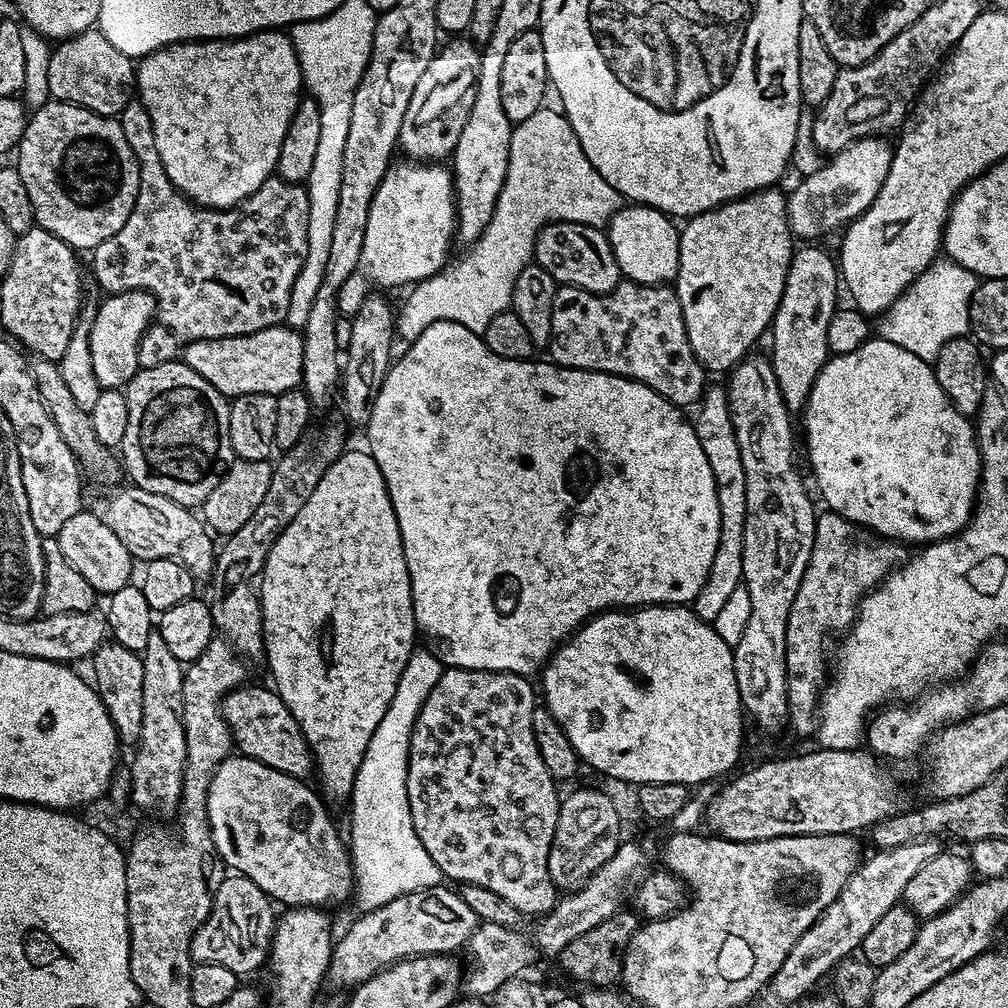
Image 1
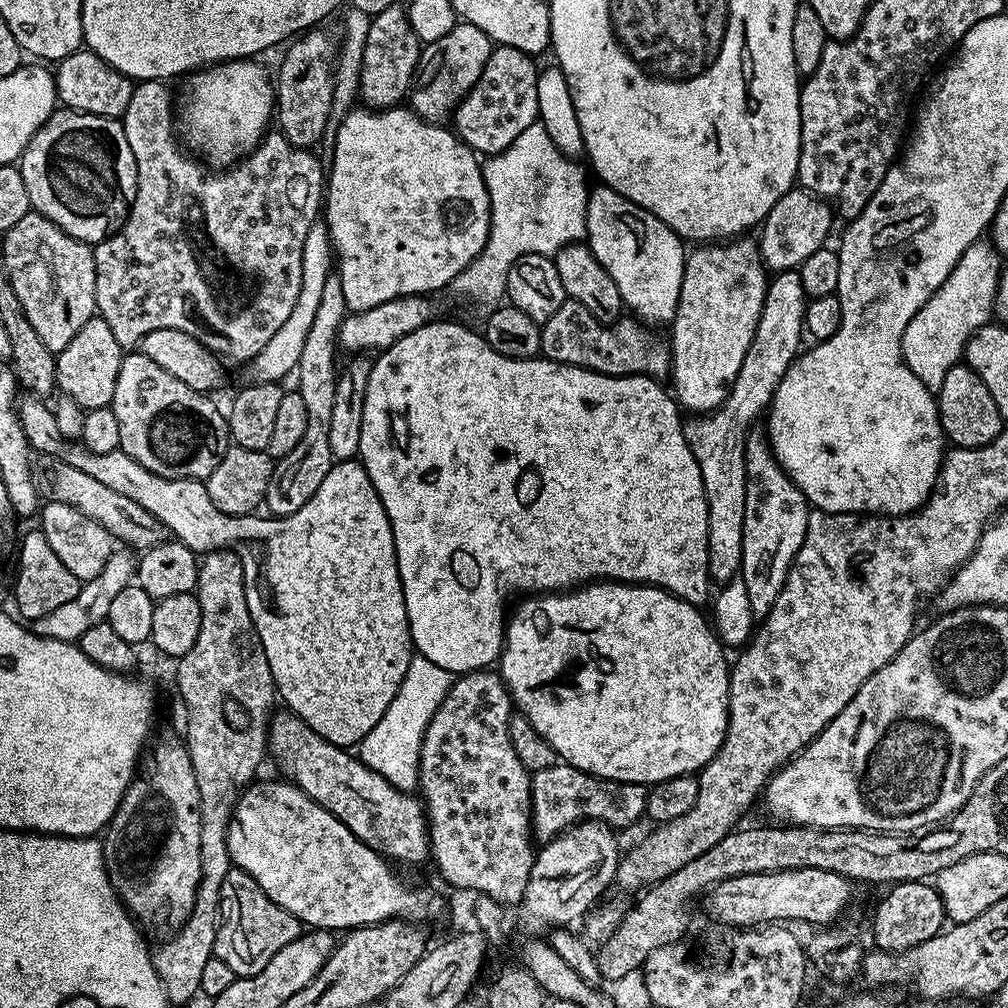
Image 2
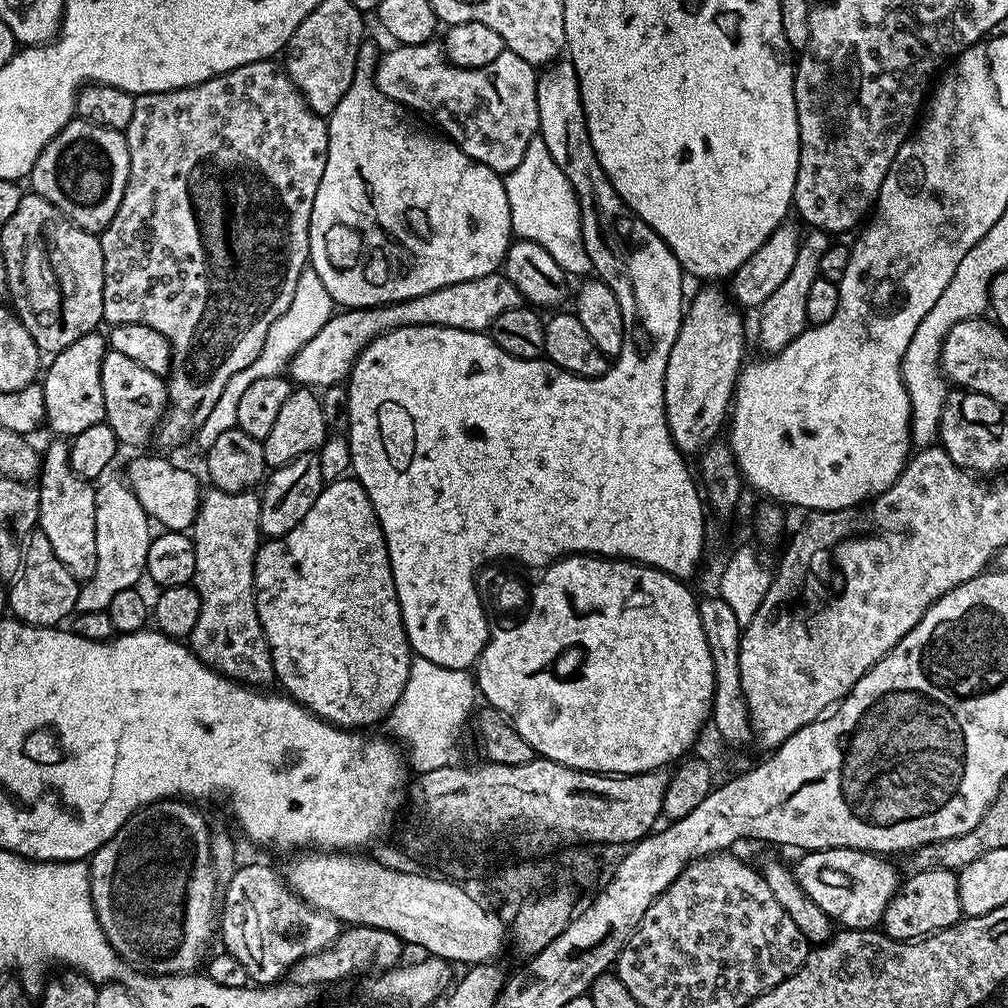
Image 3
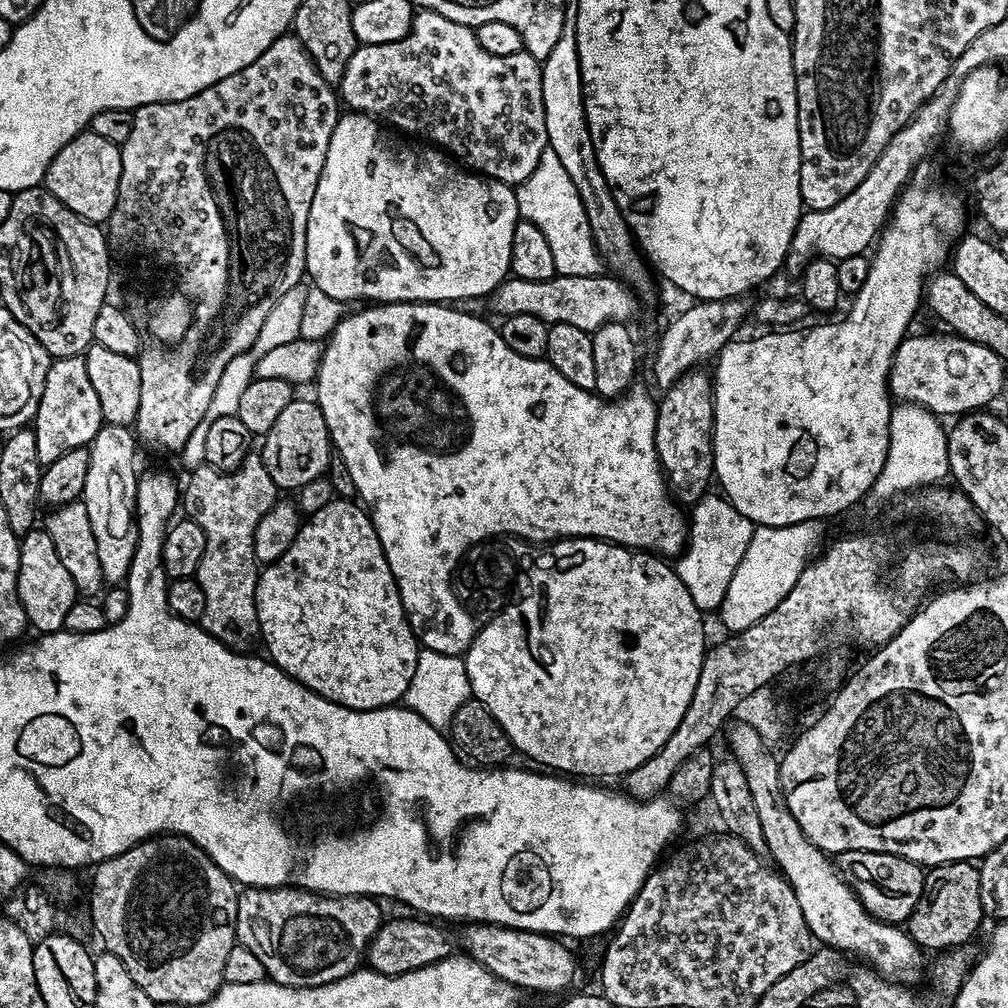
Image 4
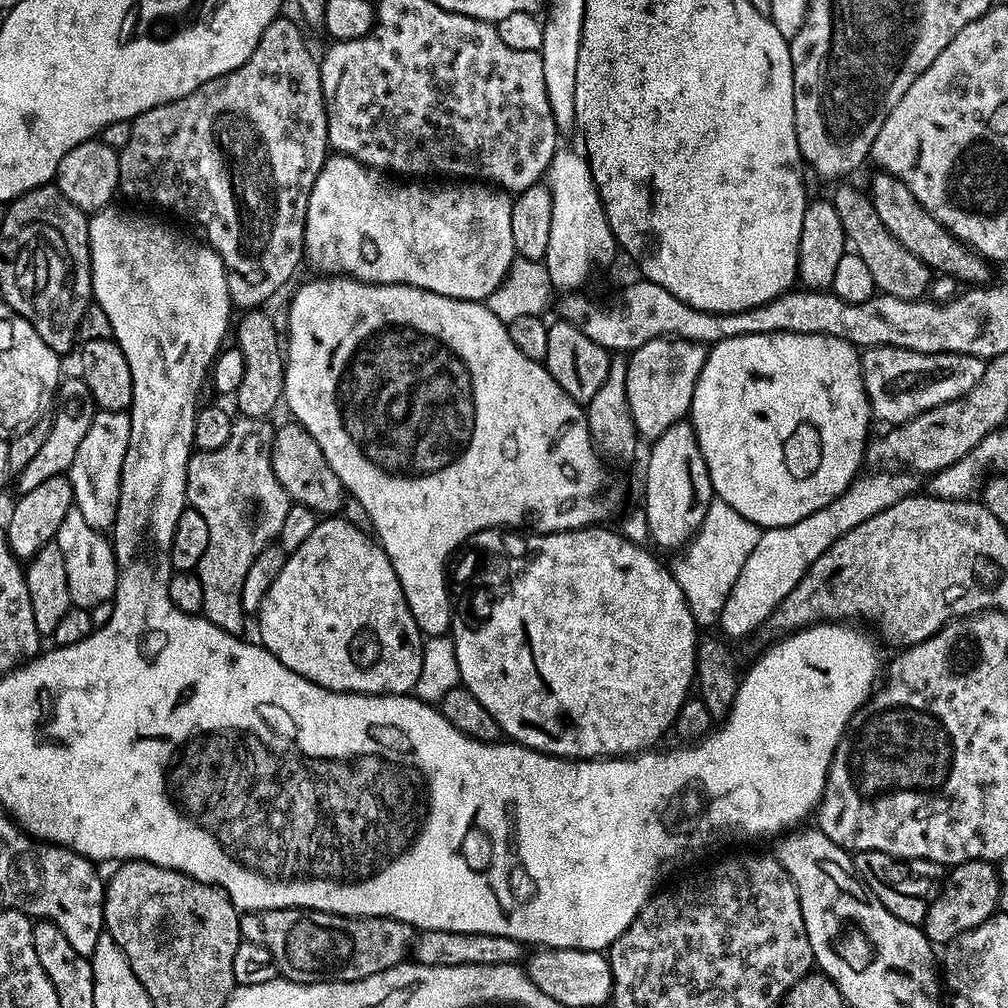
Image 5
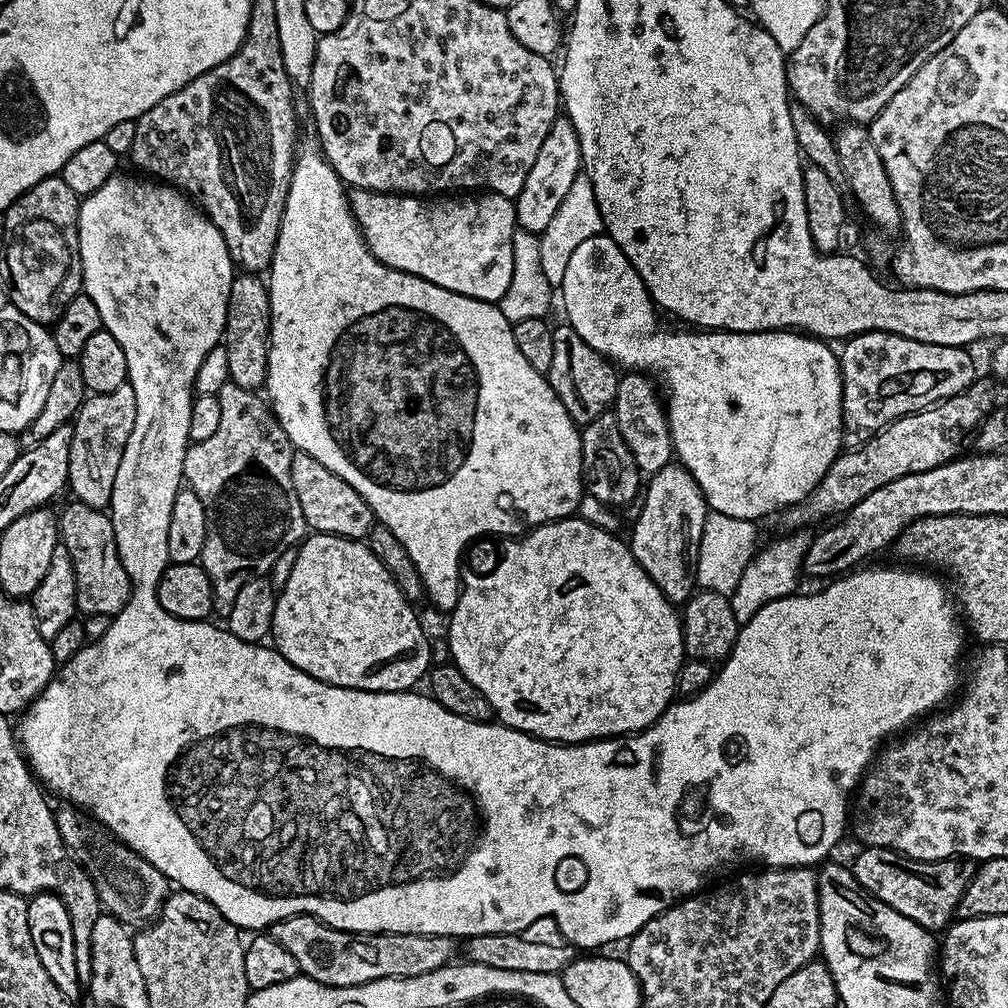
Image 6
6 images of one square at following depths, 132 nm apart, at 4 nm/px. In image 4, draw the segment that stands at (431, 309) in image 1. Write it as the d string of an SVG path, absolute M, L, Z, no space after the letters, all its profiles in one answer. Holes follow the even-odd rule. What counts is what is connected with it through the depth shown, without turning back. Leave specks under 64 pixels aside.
M552 148L544 149L542 158L538 158L538 166L534 166L534 174L530 174L530 178L518 185L516 201L521 217L534 222L534 226L542 230L546 243L554 254L557 276L586 278L601 275L605 271L606 265L600 259L600 252L592 237L582 198L578 198L578 190L574 190L574 182L570 182L566 166L562 166L562 161Z

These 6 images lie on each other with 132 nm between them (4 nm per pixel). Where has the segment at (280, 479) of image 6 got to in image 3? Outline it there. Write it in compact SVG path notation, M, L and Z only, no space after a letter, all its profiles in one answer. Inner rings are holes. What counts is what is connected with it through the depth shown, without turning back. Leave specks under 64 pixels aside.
M209 487L201 495L190 535L194 542L192 584L202 602L190 647L208 668L249 686L268 686L276 680L268 639L260 625L256 591L256 552L262 543L260 497L255 491L224 492Z

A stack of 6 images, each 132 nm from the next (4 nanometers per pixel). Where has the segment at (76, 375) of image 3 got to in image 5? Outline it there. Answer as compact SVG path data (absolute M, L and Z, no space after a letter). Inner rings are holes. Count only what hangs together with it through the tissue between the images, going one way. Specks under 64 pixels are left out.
M82 378L76 380L61 379L60 387L56 389L54 411L51 413L52 425L46 443L38 450L38 455L29 462L26 467L19 469L17 478L14 480L17 493L23 494L34 490L34 486L46 482L46 478L54 478L67 473L74 462L74 454L78 454L78 446L82 438L86 438L86 430L90 430L90 422L94 422L98 411L94 398Z

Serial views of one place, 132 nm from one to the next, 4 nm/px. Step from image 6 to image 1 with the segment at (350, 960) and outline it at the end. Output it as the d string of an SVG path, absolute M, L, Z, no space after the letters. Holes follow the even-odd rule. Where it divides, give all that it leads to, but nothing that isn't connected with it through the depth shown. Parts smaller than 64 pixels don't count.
M239 874L225 875L224 881L216 887L206 922L192 939L193 961L197 964L214 962L237 974L254 971L270 954L278 919L272 908L273 901L258 885L250 882L250 878Z

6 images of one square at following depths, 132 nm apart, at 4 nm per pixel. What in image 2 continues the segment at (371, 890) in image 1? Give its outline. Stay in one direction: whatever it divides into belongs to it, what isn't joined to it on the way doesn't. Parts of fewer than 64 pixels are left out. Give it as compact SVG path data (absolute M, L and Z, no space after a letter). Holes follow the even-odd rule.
M413 655L406 678L402 678L398 694L394 694L394 702L386 706L386 714L378 718L378 726L374 726L374 730L370 730L370 734L366 734L366 738L358 745L358 758L364 765L382 774L382 778L386 778L386 782L390 782L399 792L412 794L417 791L424 731L452 689L453 679L453 673L442 670L442 666L430 662L430 658Z

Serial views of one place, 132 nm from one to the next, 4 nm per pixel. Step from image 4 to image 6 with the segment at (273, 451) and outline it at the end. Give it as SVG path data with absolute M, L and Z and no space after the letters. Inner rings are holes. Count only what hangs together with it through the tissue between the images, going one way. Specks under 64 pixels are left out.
M293 451L290 462L290 479L294 482L294 490L298 493L298 506L302 506L304 523L313 533L325 532L331 536L345 536L348 540L363 541L374 523L370 506L338 474L326 470L318 458L310 458L310 454Z

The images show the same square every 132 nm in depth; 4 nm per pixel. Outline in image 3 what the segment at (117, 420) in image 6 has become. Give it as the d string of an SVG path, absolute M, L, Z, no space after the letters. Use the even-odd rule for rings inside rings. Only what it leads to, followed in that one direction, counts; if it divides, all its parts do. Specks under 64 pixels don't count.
M108 479L95 485L96 573L80 584L76 612L107 612L114 594L137 587L140 576L142 580L145 575L146 554L154 535L153 529L148 529L150 517L123 479Z

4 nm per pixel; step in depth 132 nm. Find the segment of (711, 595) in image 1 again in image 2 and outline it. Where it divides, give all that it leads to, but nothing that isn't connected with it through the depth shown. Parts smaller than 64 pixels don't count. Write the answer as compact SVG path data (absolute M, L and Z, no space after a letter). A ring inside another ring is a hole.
M799 271L775 273L769 279L766 298L762 306L762 314L758 318L758 326L754 330L754 342L750 342L750 350L746 350L746 358L742 358L742 370L738 370L738 378L734 378L734 386L730 394L712 412L692 414L684 420L686 442L702 470L702 486L708 503L708 578L713 585L723 586L737 579L742 562L742 522L746 518L746 462L744 447L749 432L753 431L756 419L771 404L786 370L792 365L801 351L800 339L805 339L804 310L806 295Z

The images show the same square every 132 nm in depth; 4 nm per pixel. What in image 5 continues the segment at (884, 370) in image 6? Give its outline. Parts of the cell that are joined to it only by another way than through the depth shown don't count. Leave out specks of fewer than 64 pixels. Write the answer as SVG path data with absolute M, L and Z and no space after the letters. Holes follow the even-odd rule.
M870 348L861 355L860 369L873 417L884 426L899 426L939 404L957 400L982 378L985 361L966 354L918 354L901 348Z

